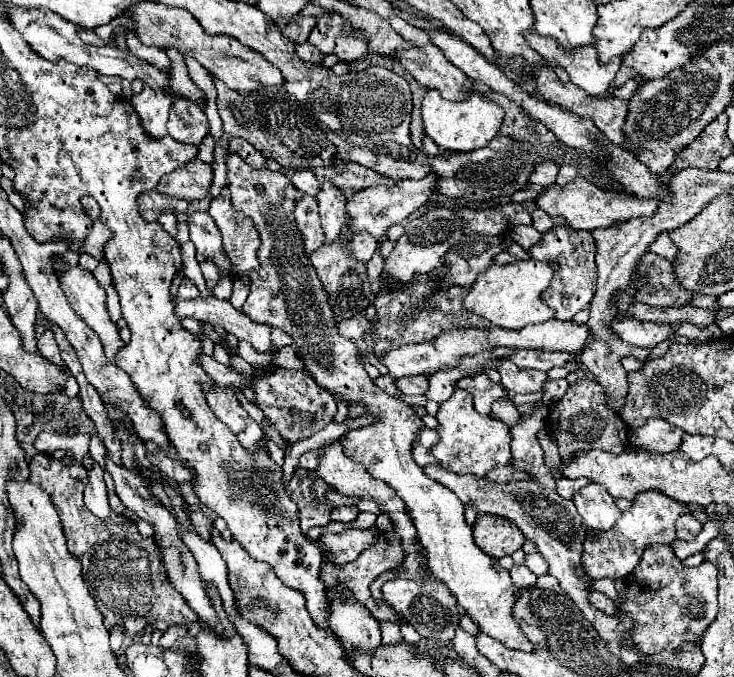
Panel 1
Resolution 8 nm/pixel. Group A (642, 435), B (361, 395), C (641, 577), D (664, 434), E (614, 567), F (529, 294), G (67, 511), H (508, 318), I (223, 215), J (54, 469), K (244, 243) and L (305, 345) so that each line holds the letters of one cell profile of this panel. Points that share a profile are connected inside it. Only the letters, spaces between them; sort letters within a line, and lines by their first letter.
A D
B L
C
E
F H
G J
I K

